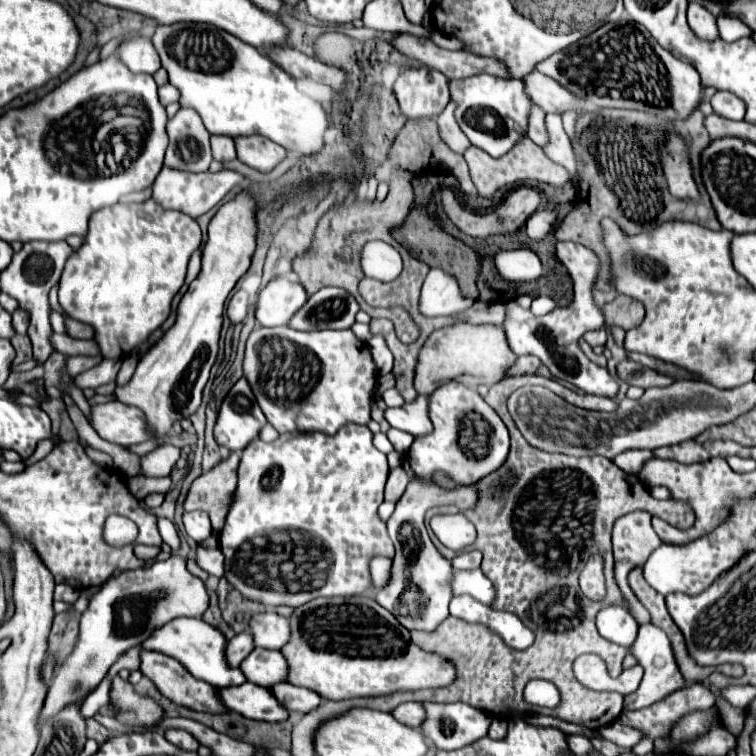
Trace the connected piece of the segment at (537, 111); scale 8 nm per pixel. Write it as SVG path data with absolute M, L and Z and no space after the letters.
M534 108L530 114L530 126L528 126L528 138L534 140L538 146L546 146L548 144L548 130L546 130L546 122L544 122L544 110L542 108Z

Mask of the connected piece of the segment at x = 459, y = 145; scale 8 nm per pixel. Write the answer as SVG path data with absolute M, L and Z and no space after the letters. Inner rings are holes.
M450 102L446 106L446 110L438 116L438 126L440 126L440 136L442 140L458 154L462 154L468 146L470 146L470 140L464 136L464 132L460 130L460 126L456 124L456 118L454 118L454 110L456 110L456 104Z

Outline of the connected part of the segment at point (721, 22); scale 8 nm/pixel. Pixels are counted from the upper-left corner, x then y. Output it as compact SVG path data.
M720 16L718 20L718 30L720 30L720 38L724 42L736 42L742 36L750 36L752 30L748 30L746 24L742 24L738 18L732 16Z

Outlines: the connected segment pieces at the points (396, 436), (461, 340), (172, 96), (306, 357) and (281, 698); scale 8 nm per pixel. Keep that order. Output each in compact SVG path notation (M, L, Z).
M390 428L390 430L388 430L388 440L392 442L392 446L394 446L394 450L396 450L398 454L406 454L408 448L410 448L410 444L414 442L414 436Z
M494 324L446 326L446 328L432 332L426 344L422 346L420 356L418 356L418 366L416 366L414 388L418 390L418 394L430 396L438 386L450 380L458 380L472 388L480 384L492 386L506 376L508 368L512 368L516 358L518 356L508 348L508 340L504 336L502 326L494 326Z
M164 84L158 88L158 96L160 96L160 102L166 106L166 104L178 100L178 90L172 84Z
M280 326L280 328L256 328L248 342L246 342L246 356L244 356L244 376L248 378L248 382L252 384L252 390L256 394L256 400L262 408L262 412L266 414L268 422L282 434L282 432L324 432L324 434L336 434L342 426L356 422L356 424L368 424L370 422L370 404L372 404L372 396L374 396L374 386L376 386L376 366L370 354L368 344L360 342L352 330L314 330L314 332L298 332L290 326Z
M276 684L272 688L272 694L276 696L276 700L290 712L312 712L314 708L318 708L320 704L320 696L308 688L300 688L300 686L292 686L292 684Z

